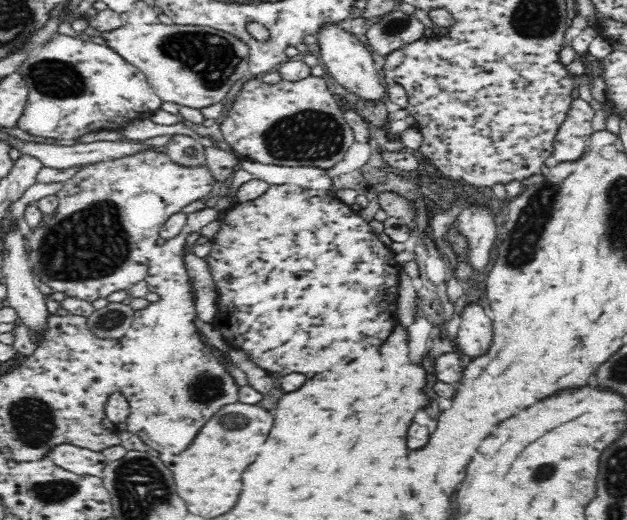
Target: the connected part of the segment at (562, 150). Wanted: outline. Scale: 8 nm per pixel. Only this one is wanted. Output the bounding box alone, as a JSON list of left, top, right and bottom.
[547,98,595,165]

